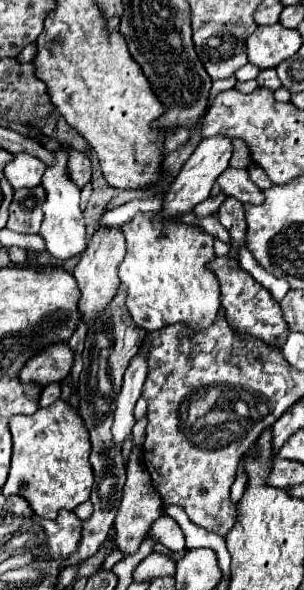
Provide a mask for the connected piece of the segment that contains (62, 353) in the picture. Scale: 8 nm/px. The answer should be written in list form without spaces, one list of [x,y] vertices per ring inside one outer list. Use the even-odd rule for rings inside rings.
[[[66,343],[54,345],[32,357],[26,367],[20,371],[20,381],[24,383],[36,383],[40,387],[52,383],[52,381],[62,381],[72,367],[72,357],[74,353]]]

